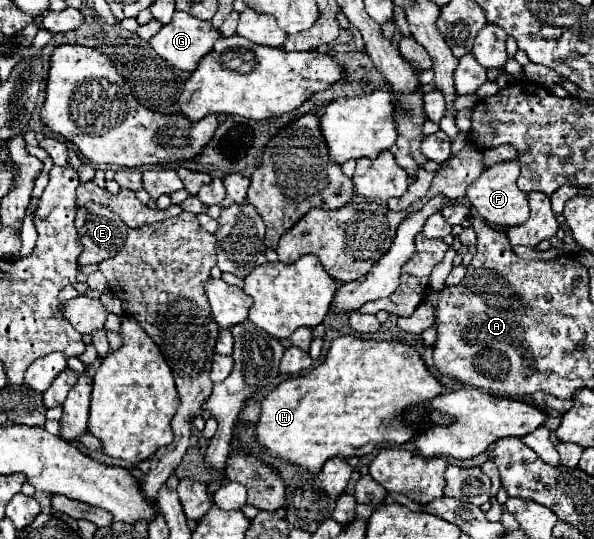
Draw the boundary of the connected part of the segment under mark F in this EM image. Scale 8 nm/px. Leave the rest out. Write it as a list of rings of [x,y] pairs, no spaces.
[[[502,161],[502,163],[496,163],[492,167],[484,169],[484,175],[480,175],[480,179],[476,179],[476,183],[472,183],[472,187],[468,187],[466,195],[472,203],[472,207],[476,207],[478,213],[488,223],[494,223],[498,227],[512,227],[512,225],[520,225],[528,219],[528,215],[530,215],[528,195],[518,189],[518,185],[516,185],[518,175],[520,175],[518,161]]]

